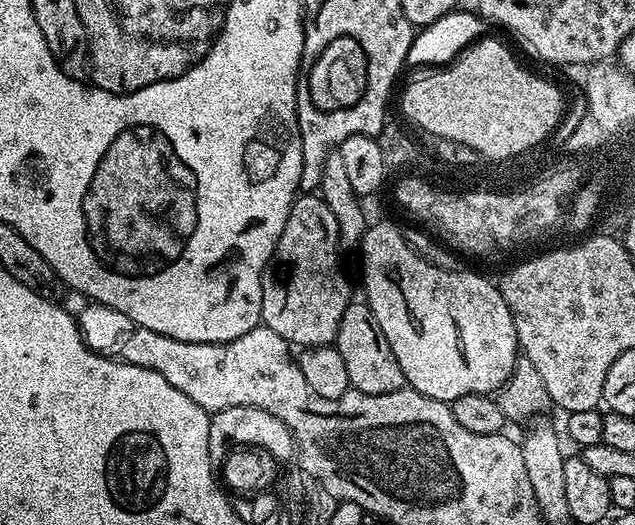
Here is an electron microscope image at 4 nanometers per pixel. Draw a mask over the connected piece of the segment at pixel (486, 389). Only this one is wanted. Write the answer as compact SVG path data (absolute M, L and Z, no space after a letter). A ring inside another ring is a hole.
M373 222L364 233L364 239L358 248L358 254L364 258L364 291L368 308L374 313L382 333L386 333L386 341L390 341L390 349L394 349L394 357L398 357L398 365L402 365L405 384L419 395L425 395L431 399L437 399L446 404L452 404L458 397L466 397L470 393L479 395L492 395L499 391L500 386L512 373L512 364L518 358L518 344L516 330L514 329L514 317L510 317L510 309L502 297L499 286L488 279L483 279L476 271L451 271L448 267L439 267L428 259L423 259L414 248L408 244L408 239L392 223Z

